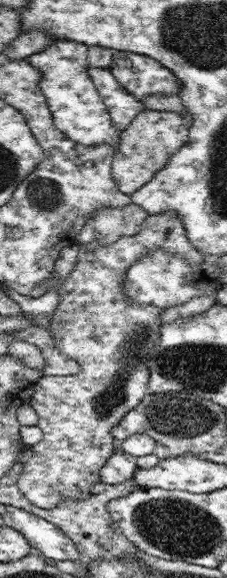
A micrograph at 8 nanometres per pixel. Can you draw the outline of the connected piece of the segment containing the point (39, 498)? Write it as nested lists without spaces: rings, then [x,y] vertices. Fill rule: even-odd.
[[[175,212],[148,214],[139,233],[135,233],[133,237],[121,237],[111,245],[103,246],[99,241],[78,244],[76,262],[58,291],[61,294],[61,303],[50,317],[47,328],[59,352],[77,361],[81,371],[77,375],[51,376],[37,381],[35,393],[28,403],[37,412],[42,439],[36,445],[23,448],[18,456],[18,461],[22,463],[18,488],[25,498],[37,507],[53,509],[59,506],[65,497],[87,499],[92,495],[91,488],[100,481],[101,468],[114,454],[115,439],[111,434],[113,427],[148,394],[147,354],[157,343],[159,330],[163,325],[160,315],[165,310],[131,302],[122,289],[129,266],[153,250],[177,254],[193,265],[197,265],[204,258],[188,240],[183,220]]]

